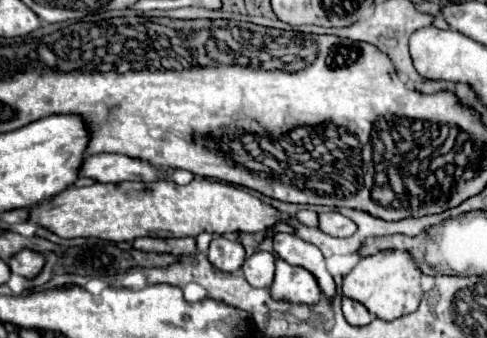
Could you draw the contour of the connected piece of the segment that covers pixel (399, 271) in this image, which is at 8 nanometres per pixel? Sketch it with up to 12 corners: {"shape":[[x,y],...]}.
{"shape":[[378,251],[342,293],[390,321],[418,309],[422,271],[408,251]]}

